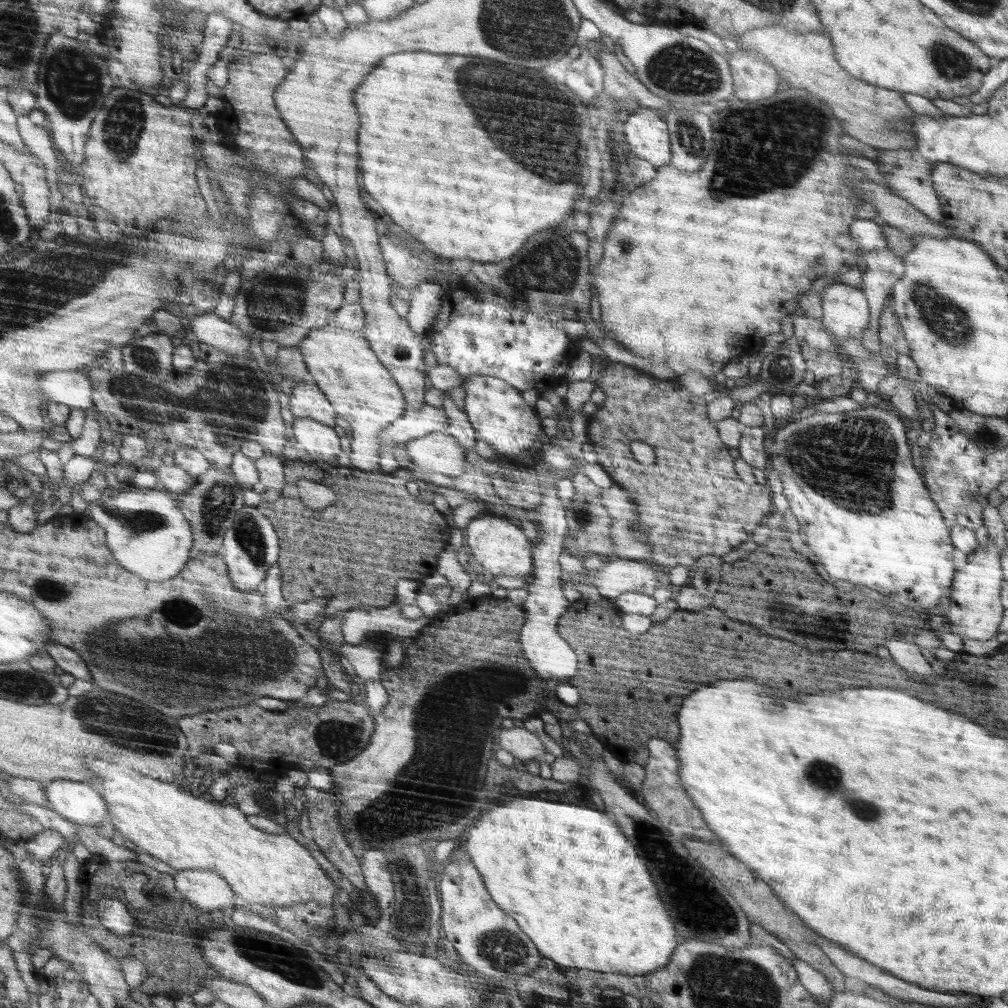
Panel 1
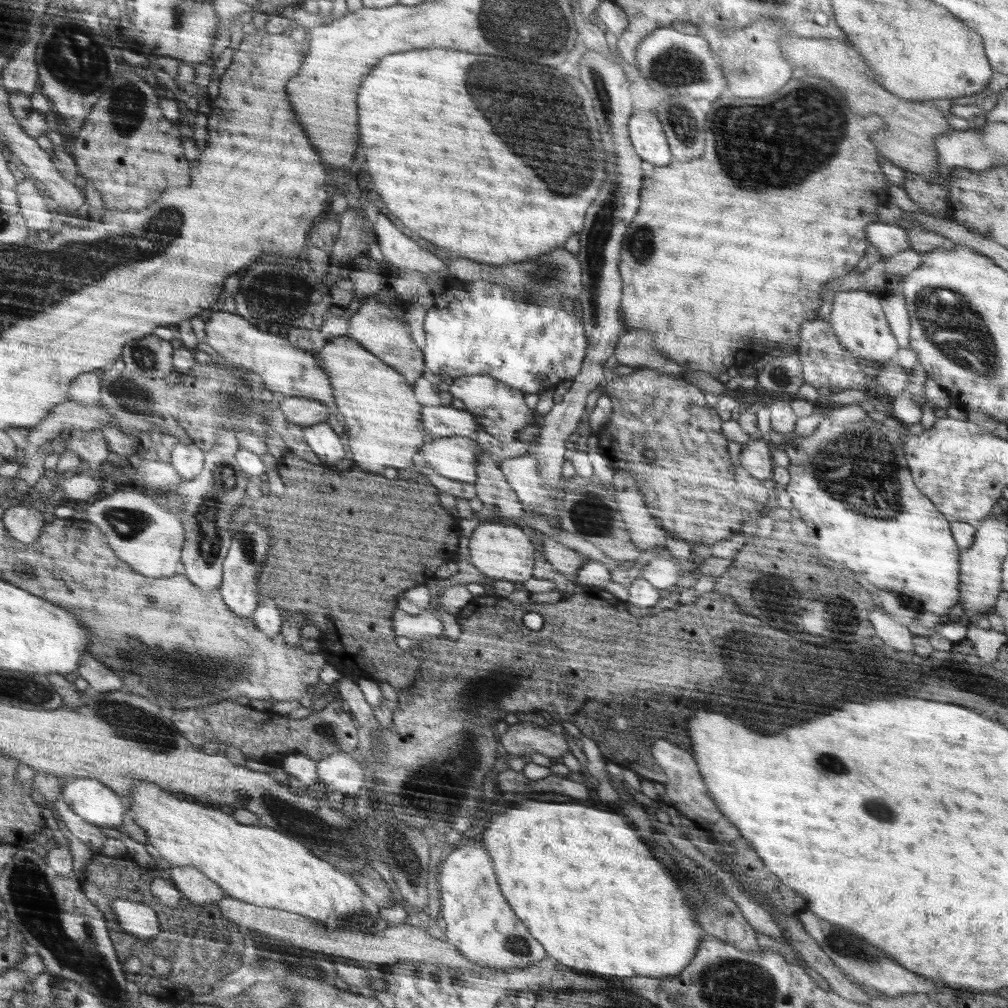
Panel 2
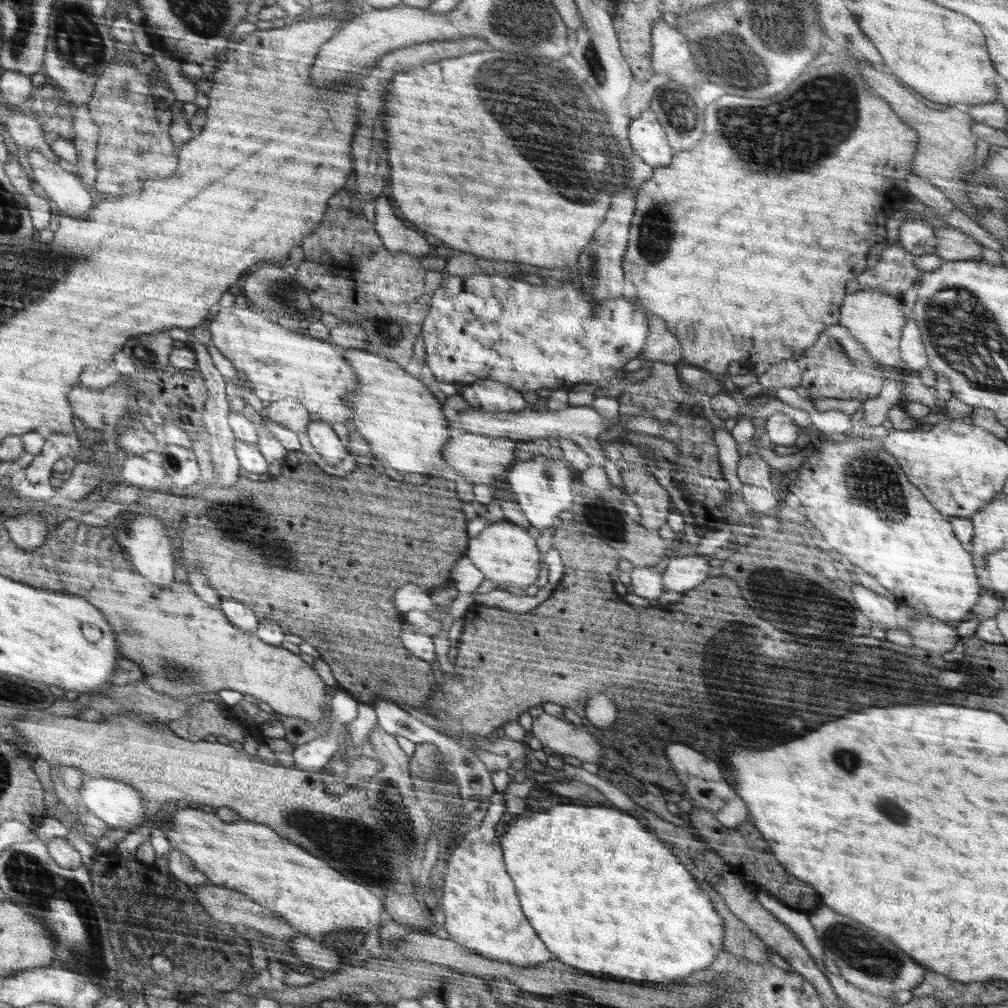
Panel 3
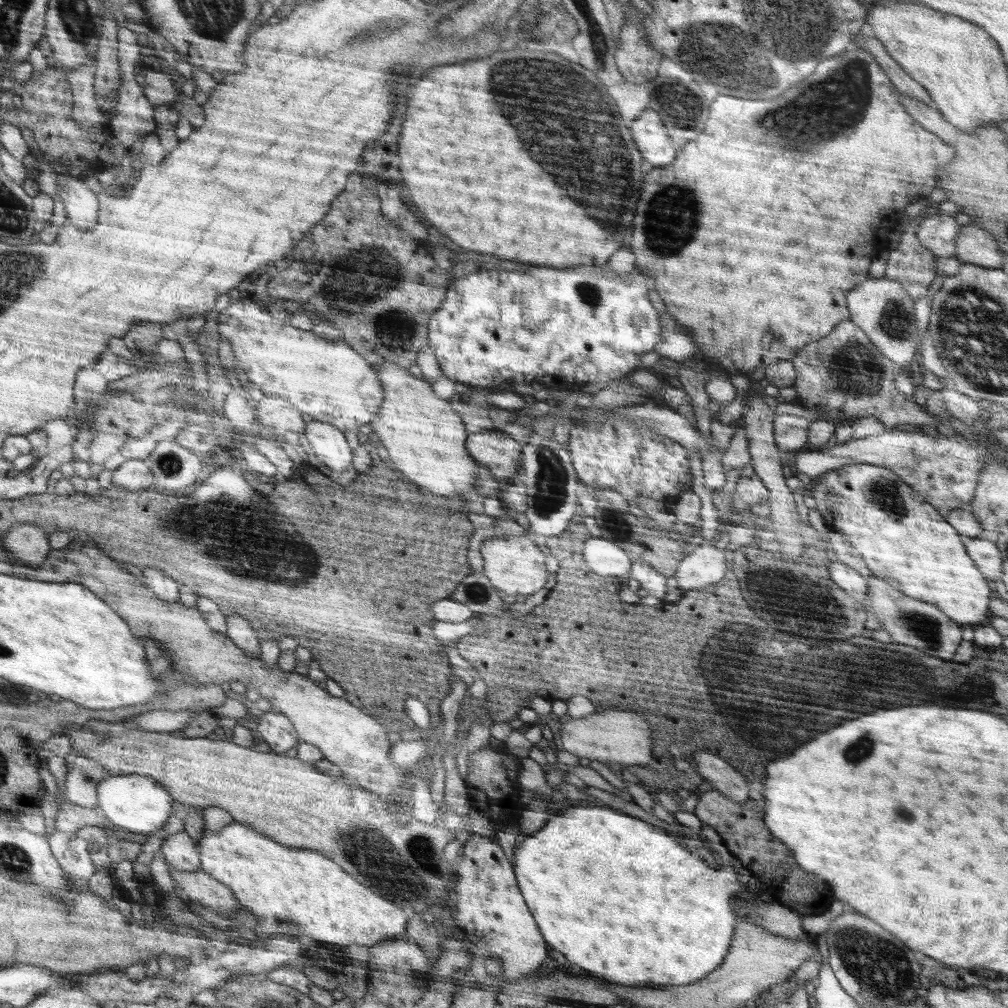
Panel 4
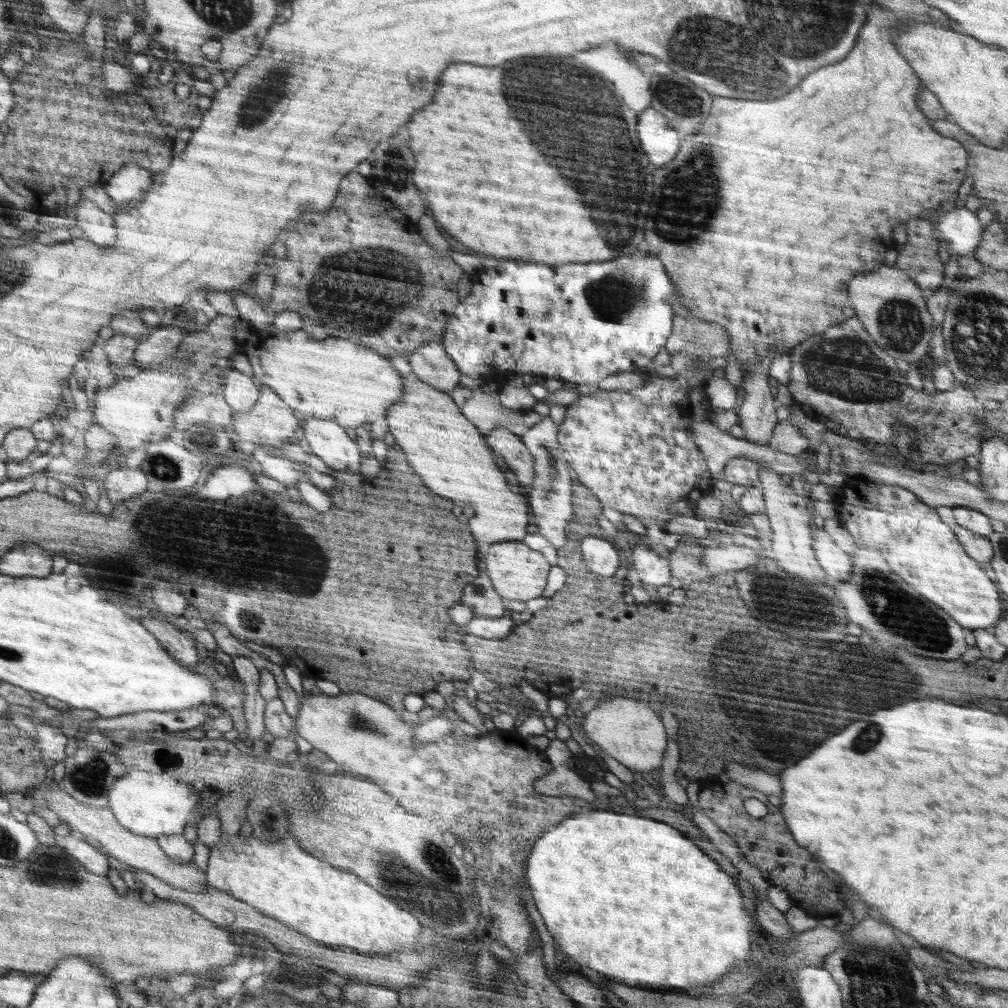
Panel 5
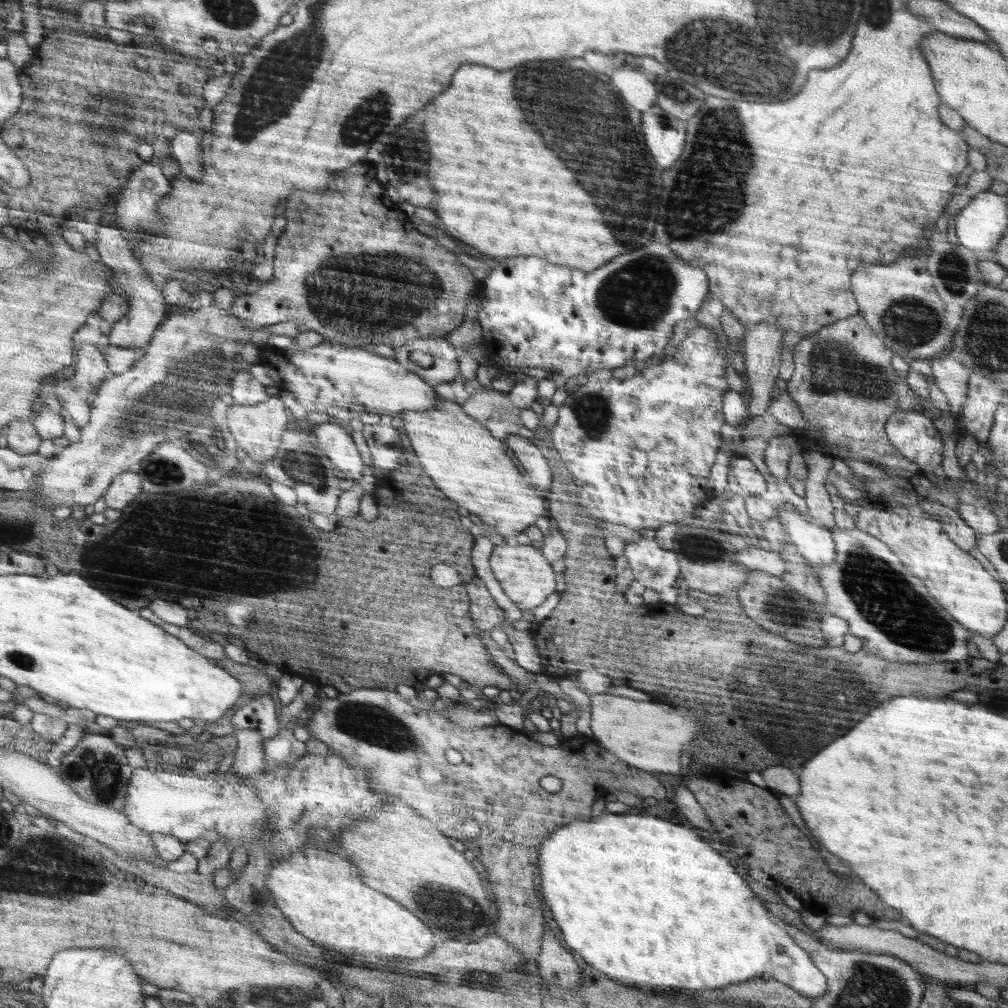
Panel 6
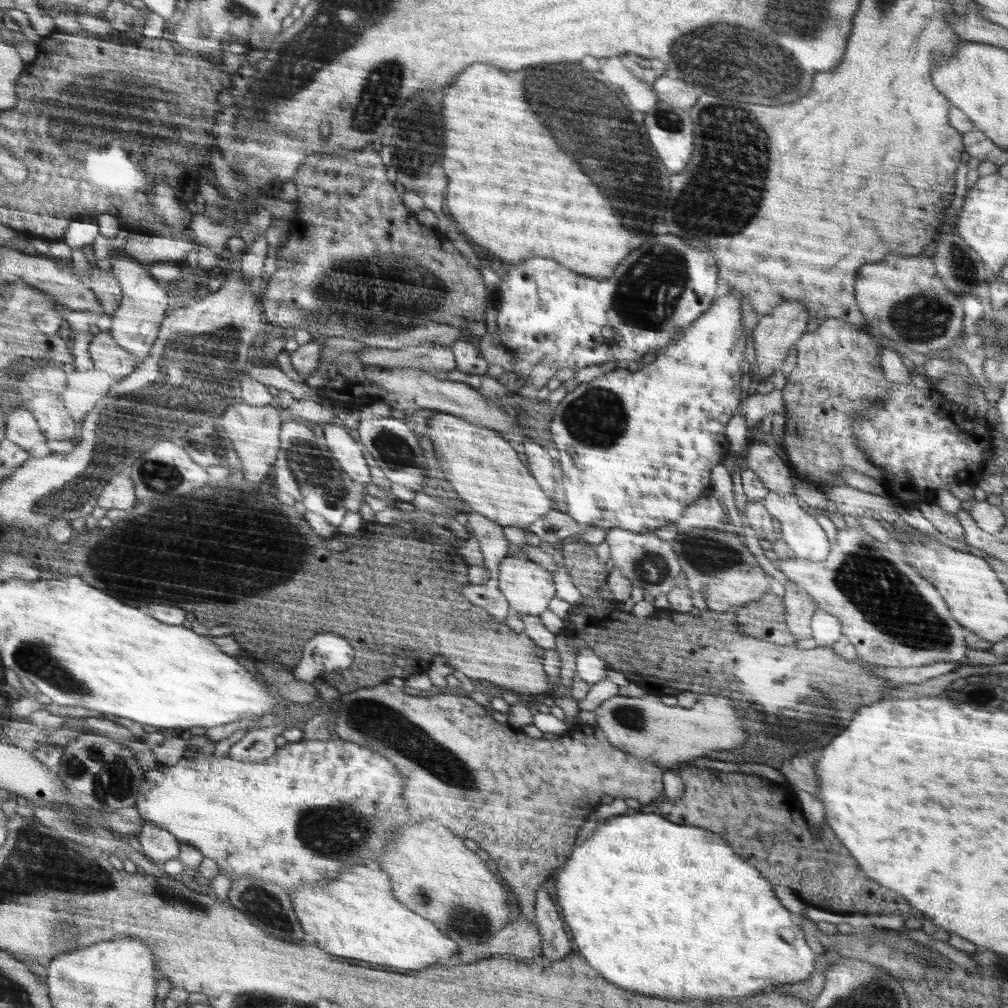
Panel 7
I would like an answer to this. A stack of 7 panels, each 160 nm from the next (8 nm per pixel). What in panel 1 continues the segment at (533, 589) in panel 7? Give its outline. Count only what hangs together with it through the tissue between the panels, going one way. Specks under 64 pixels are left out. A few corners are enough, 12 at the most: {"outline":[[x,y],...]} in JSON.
{"outline":[[496,516],[472,519],[468,553],[492,575],[532,572],[530,542]]}

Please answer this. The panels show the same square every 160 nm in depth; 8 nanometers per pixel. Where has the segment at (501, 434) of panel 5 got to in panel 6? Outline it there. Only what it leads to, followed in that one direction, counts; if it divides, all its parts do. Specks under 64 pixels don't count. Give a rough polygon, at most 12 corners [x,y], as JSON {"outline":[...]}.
{"outline":[[523,436],[505,439],[530,483],[548,491],[552,472],[540,449]]}

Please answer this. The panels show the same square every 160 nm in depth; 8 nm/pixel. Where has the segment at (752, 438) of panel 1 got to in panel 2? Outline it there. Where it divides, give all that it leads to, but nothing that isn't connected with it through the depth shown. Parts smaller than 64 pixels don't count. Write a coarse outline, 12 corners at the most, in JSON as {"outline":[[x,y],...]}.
{"outline":[[767,437],[743,444],[739,465],[757,480],[773,478]]}

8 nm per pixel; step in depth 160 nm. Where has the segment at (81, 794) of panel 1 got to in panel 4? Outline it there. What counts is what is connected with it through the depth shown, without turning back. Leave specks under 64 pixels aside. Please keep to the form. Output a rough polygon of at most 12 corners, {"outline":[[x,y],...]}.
{"outline":[[143,774],[97,784],[97,806],[126,831],[150,834],[174,811],[172,793]]}

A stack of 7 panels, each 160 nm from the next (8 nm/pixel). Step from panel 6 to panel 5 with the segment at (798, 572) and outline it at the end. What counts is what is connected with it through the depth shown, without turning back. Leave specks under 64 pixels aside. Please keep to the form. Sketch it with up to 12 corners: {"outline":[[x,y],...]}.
{"outline":[[759,466],[772,554],[790,572],[826,580],[812,550],[813,512]]}

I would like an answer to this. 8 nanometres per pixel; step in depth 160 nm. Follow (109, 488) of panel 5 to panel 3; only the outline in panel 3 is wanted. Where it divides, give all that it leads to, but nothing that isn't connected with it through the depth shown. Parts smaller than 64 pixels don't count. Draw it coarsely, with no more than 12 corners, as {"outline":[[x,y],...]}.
{"outline":[[136,455],[125,460],[117,480],[158,490],[166,472]]}

